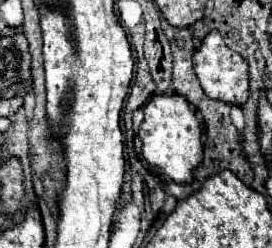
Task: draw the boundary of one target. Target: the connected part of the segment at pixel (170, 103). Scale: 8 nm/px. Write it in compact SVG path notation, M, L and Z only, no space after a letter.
M163 94L153 96L145 108L145 120L139 128L139 138L143 142L143 156L151 166L157 166L167 174L173 182L189 184L193 180L193 170L203 160L203 144L201 144L201 128L195 114L189 108L189 102L179 94Z

